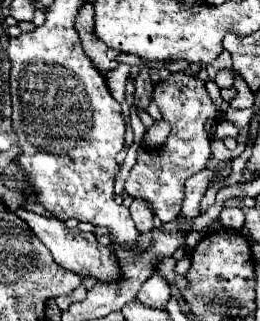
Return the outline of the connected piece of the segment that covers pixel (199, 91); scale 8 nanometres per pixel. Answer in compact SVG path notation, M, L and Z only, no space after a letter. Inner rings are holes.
M170 74L166 82L158 82L152 92L162 118L172 126L166 144L158 150L138 152L138 160L130 170L126 180L126 192L132 198L148 200L154 214L162 222L170 222L180 214L184 200L184 180L205 169L210 158L210 134L206 132L206 122L218 116L216 106L206 94L204 82L190 78L186 74Z

